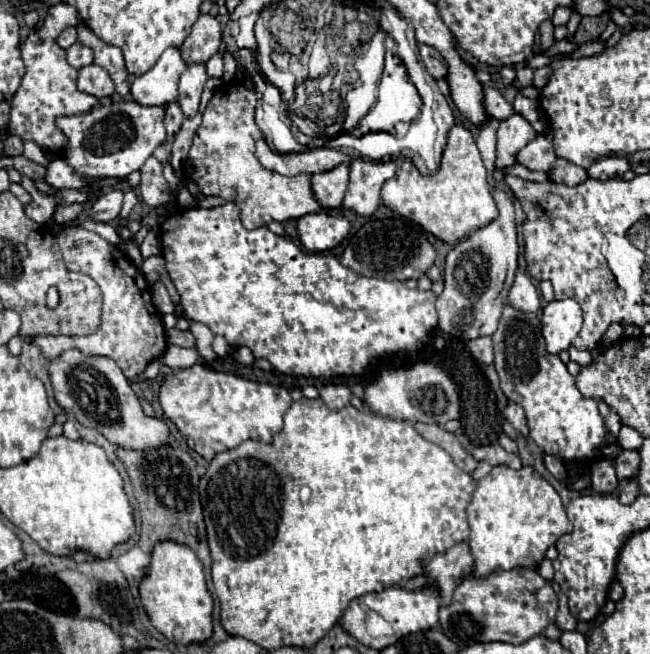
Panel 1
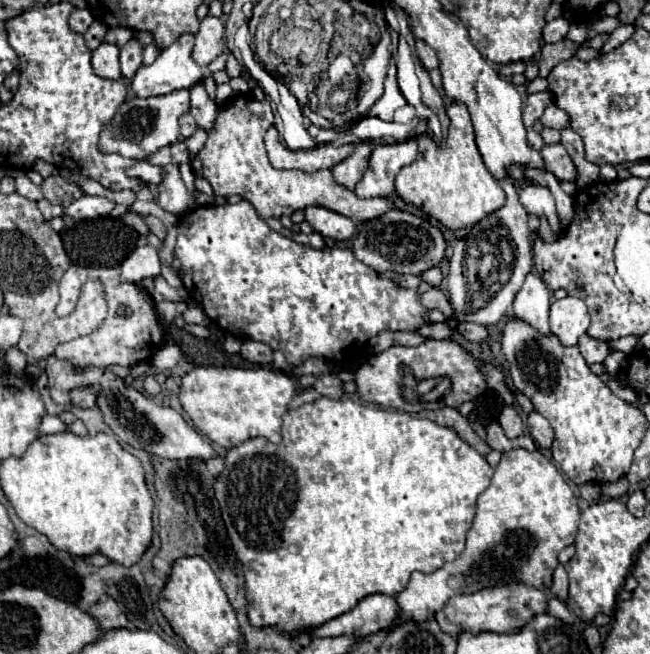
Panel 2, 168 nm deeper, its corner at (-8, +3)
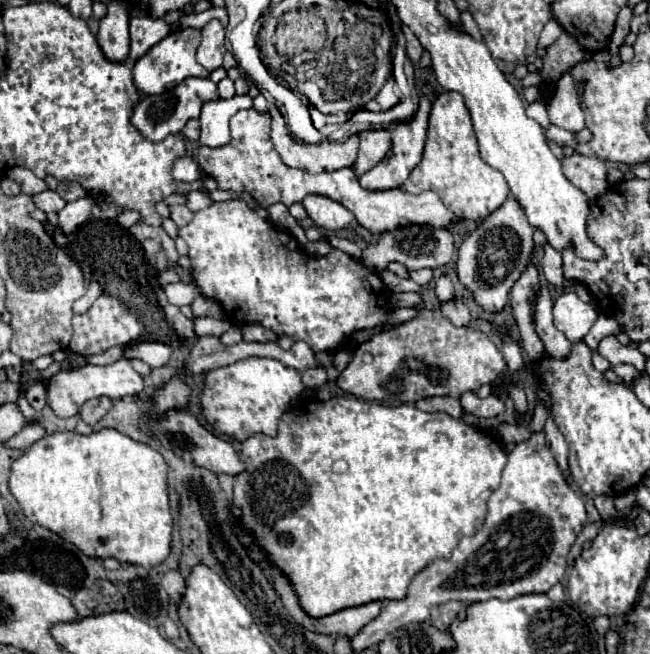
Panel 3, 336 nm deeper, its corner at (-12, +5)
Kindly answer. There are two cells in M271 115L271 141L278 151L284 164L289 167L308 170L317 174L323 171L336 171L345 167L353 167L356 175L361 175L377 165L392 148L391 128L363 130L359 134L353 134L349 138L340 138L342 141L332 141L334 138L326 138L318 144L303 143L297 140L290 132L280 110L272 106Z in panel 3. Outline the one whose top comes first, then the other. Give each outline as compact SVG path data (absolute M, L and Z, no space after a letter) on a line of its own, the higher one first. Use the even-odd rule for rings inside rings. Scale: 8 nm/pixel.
M272 106L269 114L272 117L271 141L284 164L289 165L289 167L305 169L309 173L317 174L323 171L330 172L345 167L353 167L356 164L360 146L359 134L353 134L349 138L340 138L342 141L332 141L334 138L326 138L318 144L303 143L290 132L278 108Z
M391 128L370 129L359 132L360 146L353 169L361 175L377 165L392 148Z

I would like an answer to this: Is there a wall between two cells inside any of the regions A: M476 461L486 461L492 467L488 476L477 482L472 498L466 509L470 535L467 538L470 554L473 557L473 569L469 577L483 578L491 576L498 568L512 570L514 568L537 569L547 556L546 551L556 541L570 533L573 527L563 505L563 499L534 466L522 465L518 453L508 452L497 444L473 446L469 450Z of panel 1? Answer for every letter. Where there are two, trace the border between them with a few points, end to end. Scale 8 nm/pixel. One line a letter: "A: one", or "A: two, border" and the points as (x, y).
A: two, border (522, 466), (515, 469), (509, 465), (499, 463), (493, 467)

